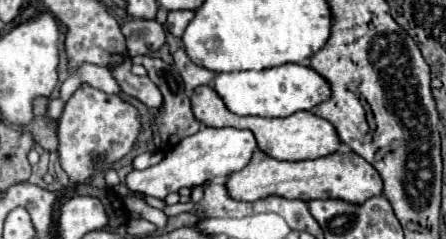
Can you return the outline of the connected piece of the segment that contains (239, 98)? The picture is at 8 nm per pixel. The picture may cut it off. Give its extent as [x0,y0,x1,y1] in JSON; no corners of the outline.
[215,63,331,117]

